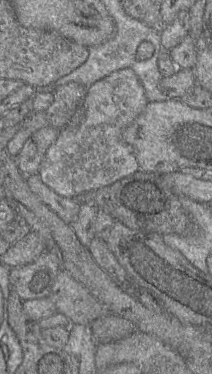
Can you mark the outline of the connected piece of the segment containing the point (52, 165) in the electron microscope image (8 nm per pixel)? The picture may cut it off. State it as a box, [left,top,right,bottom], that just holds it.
[38,68,148,198]

